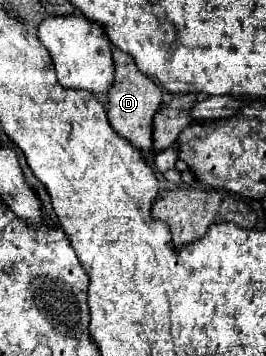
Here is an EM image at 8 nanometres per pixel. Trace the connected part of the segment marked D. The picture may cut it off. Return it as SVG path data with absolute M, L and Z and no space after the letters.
M112 48L112 60L114 60L114 82L108 90L108 112L106 112L108 122L130 144L140 148L142 152L148 152L152 150L152 116L156 114L162 102L162 90L136 68L134 58L130 54Z

